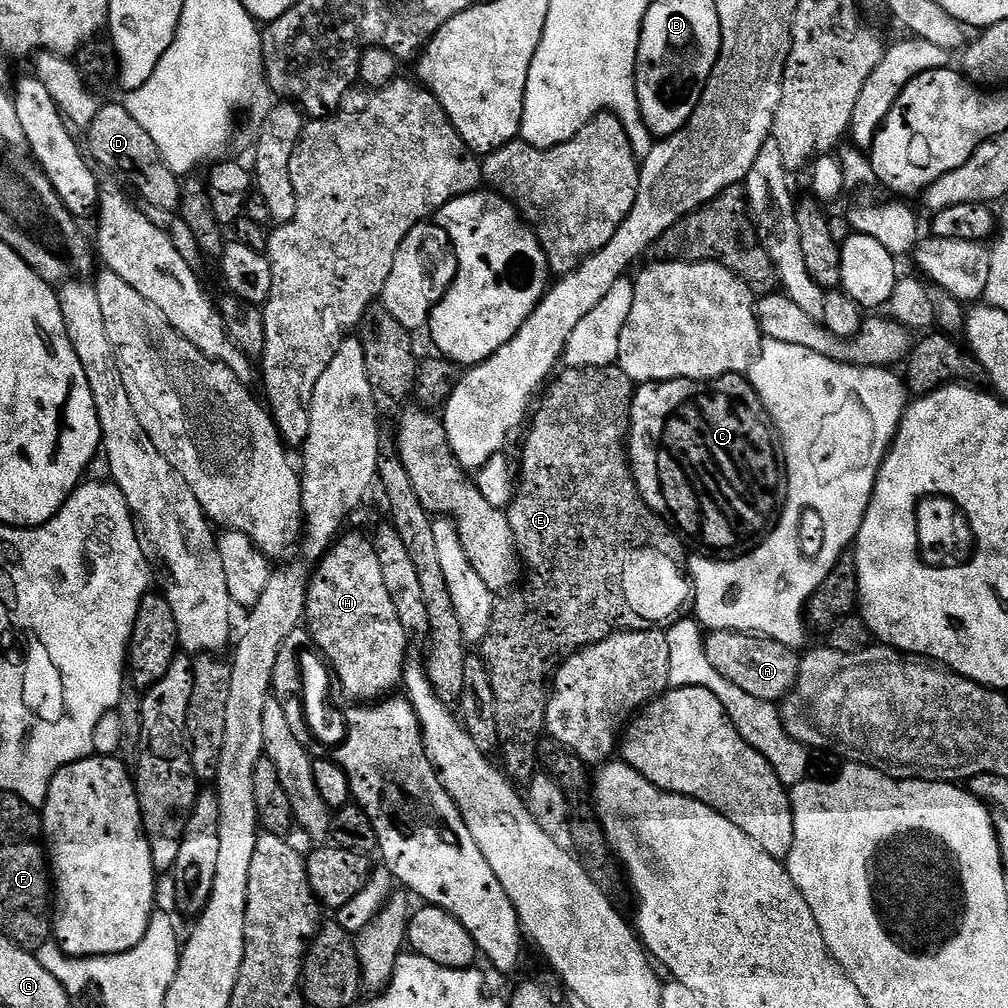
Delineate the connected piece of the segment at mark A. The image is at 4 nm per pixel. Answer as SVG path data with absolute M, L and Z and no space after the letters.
M709 631L703 637L703 642L710 666L714 666L714 670L722 674L726 682L734 682L738 690L746 690L746 694L754 694L754 698L780 702L794 686L800 669L800 656L793 649L782 646L767 636L751 632Z

